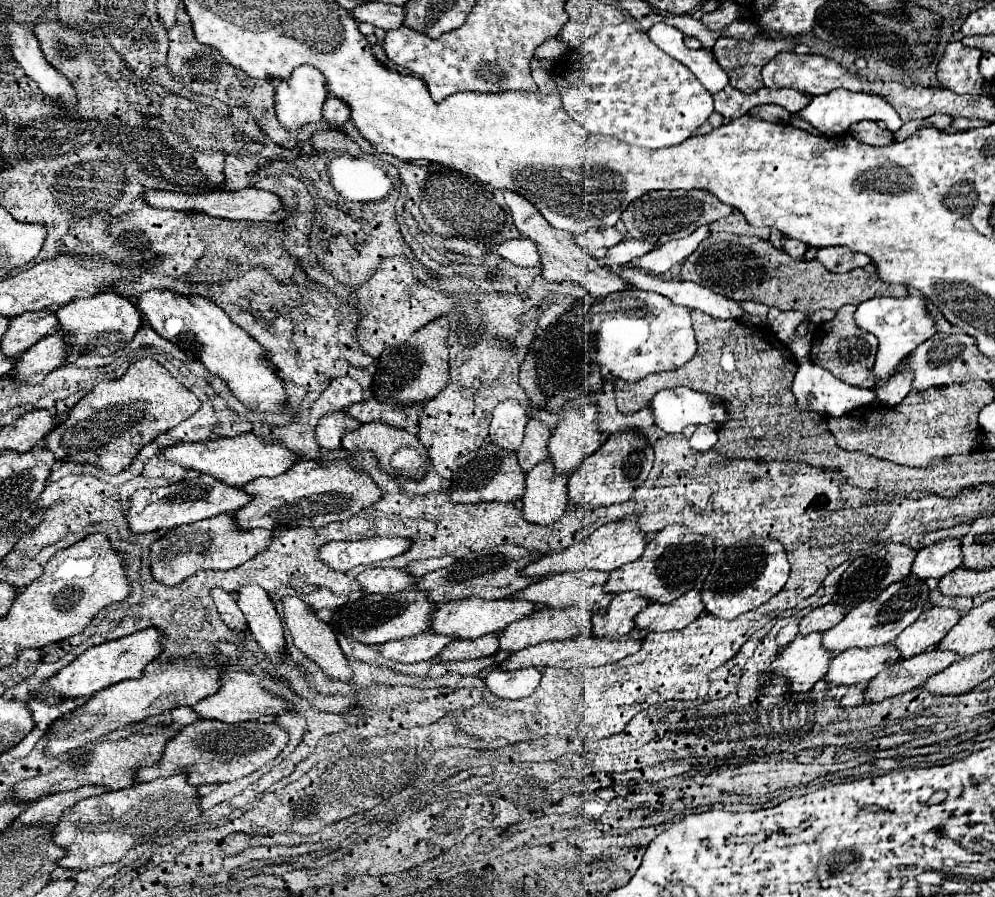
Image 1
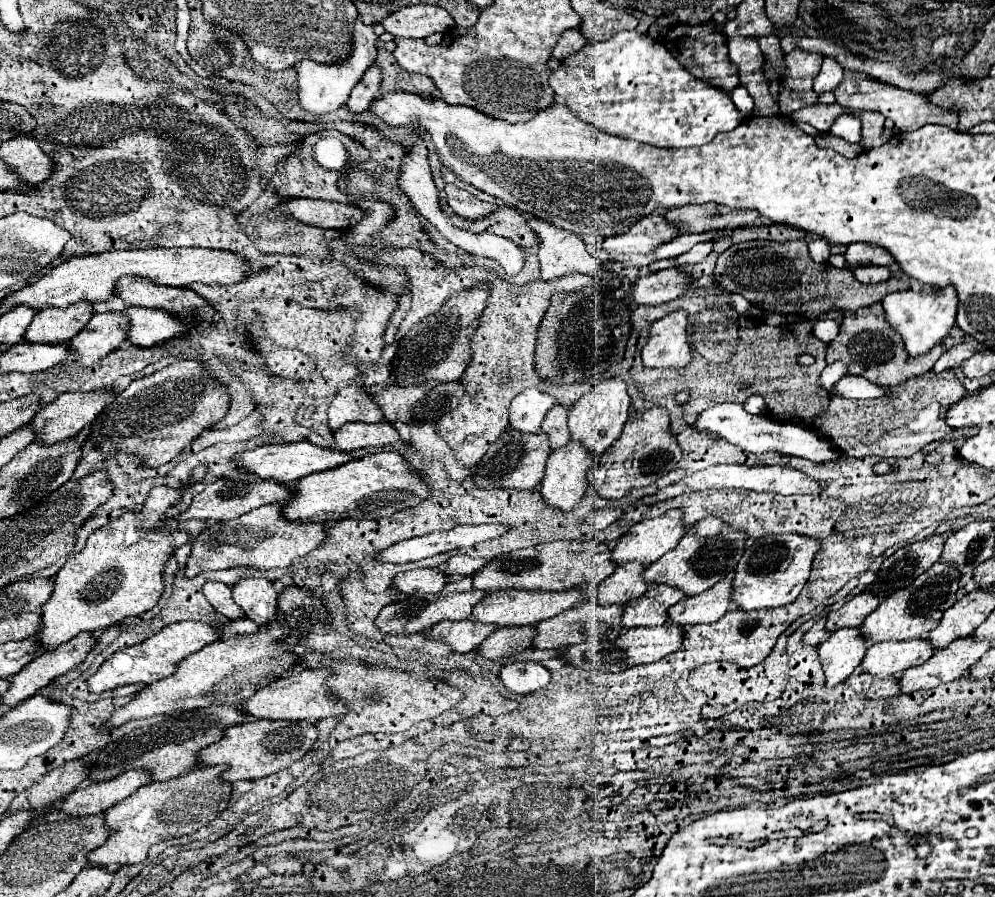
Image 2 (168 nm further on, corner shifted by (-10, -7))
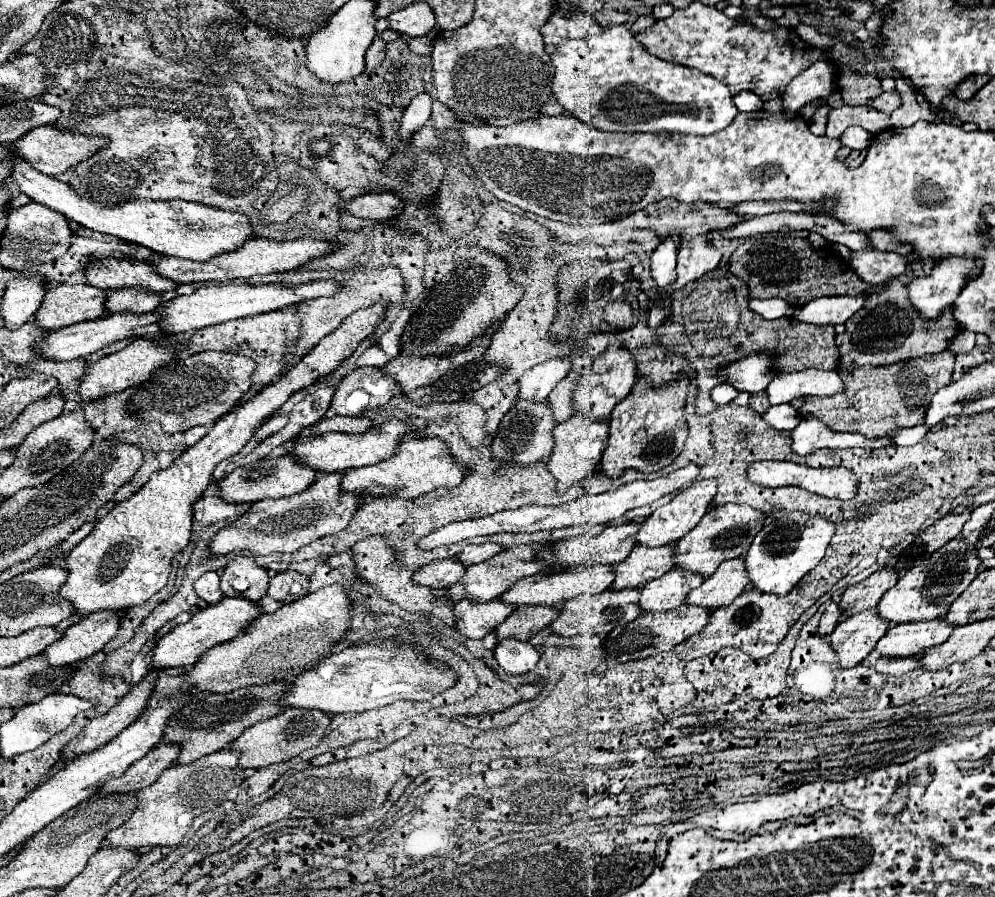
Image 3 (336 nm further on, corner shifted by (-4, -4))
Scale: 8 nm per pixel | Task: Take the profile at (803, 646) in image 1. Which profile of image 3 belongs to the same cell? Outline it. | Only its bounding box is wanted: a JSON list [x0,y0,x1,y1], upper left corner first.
[830,609,890,667]

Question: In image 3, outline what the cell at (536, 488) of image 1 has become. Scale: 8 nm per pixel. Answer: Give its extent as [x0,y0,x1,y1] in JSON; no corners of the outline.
[548,415,608,493]

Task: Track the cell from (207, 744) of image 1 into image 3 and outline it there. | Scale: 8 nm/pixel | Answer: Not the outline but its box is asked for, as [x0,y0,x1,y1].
[230,707,330,769]

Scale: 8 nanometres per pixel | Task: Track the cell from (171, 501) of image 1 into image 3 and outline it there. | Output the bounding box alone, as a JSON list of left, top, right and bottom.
[218,455,316,503]

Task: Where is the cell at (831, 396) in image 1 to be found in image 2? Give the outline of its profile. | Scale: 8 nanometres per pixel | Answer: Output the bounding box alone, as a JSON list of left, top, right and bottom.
[820,362,848,396]

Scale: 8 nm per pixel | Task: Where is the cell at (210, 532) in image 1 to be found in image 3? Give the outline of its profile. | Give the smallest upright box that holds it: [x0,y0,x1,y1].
[208,473,362,555]

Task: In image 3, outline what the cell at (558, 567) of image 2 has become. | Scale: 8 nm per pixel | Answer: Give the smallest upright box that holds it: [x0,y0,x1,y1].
[540,521,640,567]

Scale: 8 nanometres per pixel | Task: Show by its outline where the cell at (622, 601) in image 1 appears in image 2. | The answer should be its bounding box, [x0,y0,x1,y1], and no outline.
[622,586,684,630]

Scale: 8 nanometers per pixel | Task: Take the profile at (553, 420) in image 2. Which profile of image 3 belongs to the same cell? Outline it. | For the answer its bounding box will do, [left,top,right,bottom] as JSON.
[548,377,578,423]

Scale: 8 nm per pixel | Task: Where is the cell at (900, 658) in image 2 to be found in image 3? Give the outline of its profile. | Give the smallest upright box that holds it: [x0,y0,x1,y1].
[876,619,956,657]

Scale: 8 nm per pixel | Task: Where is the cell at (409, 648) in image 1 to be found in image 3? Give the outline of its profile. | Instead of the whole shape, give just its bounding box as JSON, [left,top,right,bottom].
[454,599,514,639]

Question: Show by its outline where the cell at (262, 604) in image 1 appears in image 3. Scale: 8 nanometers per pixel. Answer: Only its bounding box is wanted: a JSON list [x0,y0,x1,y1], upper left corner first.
[222,553,268,601]

